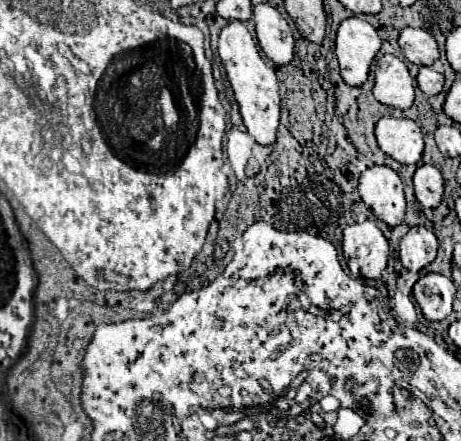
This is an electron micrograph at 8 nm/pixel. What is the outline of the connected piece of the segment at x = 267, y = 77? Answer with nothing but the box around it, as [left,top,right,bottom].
[219,22,279,146]

